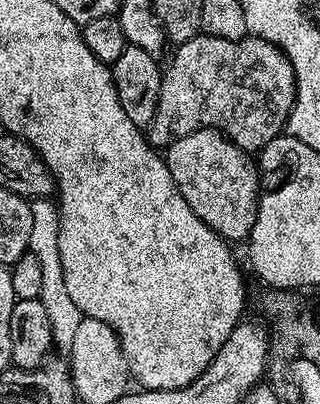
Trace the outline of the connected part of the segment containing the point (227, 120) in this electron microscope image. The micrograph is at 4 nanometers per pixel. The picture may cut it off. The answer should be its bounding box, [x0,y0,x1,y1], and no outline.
[146,33,296,152]

